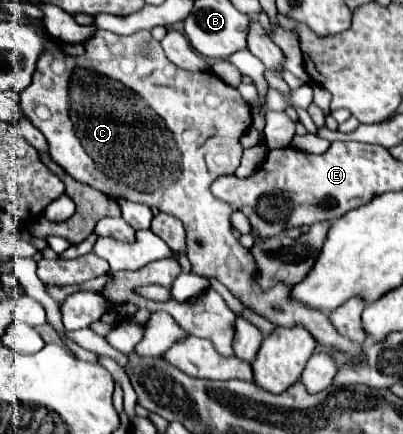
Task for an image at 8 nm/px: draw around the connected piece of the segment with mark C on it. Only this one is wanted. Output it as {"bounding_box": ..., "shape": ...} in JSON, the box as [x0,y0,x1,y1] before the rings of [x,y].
{"bounding_box":[20,30,360,360],"shape":[[[98,30],[82,44],[50,40],[46,52],[38,60],[32,84],[20,94],[20,98],[20,108],[44,134],[48,154],[74,180],[112,198],[126,198],[130,202],[156,206],[158,210],[182,220],[186,228],[186,256],[194,274],[218,280],[245,307],[278,326],[300,324],[310,330],[320,344],[346,352],[350,360],[360,356],[360,346],[348,338],[342,338],[338,330],[334,330],[328,314],[322,314],[322,310],[310,310],[310,306],[298,306],[298,302],[290,302],[290,286],[278,284],[270,290],[262,290],[258,282],[254,282],[254,258],[250,258],[250,250],[242,248],[232,234],[232,208],[224,200],[214,198],[210,192],[210,184],[218,176],[234,174],[238,168],[244,152],[240,136],[252,124],[250,106],[236,88],[224,84],[216,74],[188,72],[178,68],[166,58],[160,42],[154,40],[148,30],[140,30],[130,36]]]}

